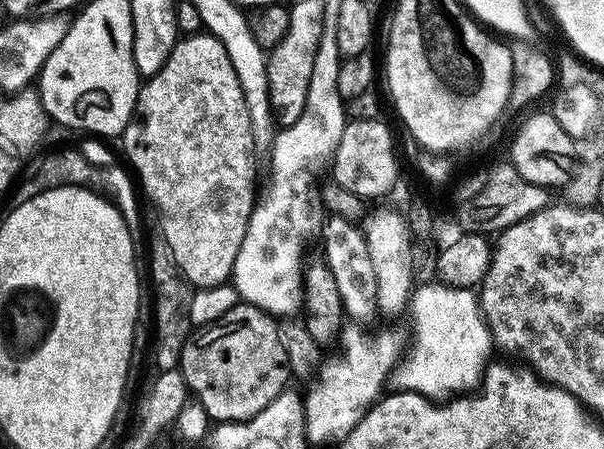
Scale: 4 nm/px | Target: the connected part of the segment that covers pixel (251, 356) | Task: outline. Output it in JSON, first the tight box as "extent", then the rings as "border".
{"extent":[180,301,291,423],"border":[[[239,301],[220,322],[205,327],[199,334],[202,335],[198,339],[195,337],[192,344],[183,348],[180,369],[186,377],[189,393],[206,409],[207,416],[215,423],[247,422],[252,416],[268,408],[268,404],[272,404],[272,400],[276,400],[276,396],[280,396],[291,385],[290,357],[286,344],[282,341],[279,323],[260,308]]]}

